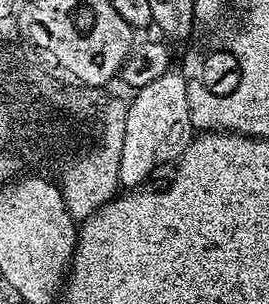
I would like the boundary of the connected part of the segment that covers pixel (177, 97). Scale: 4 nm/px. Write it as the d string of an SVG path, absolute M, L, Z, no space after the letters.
M169 70L160 78L154 78L147 86L135 89L131 93L132 101L126 104L126 134L122 138L122 158L120 159L120 183L125 189L136 190L140 184L163 160L175 161L185 146L192 141L194 129L192 127L193 101L188 101L188 80L177 70Z

